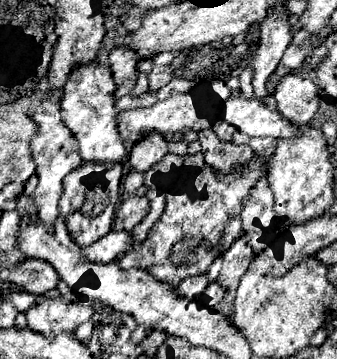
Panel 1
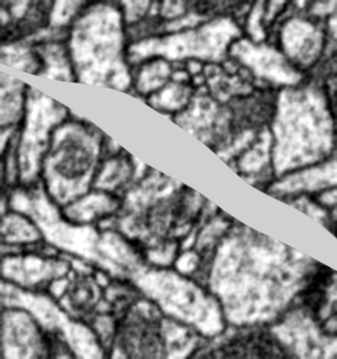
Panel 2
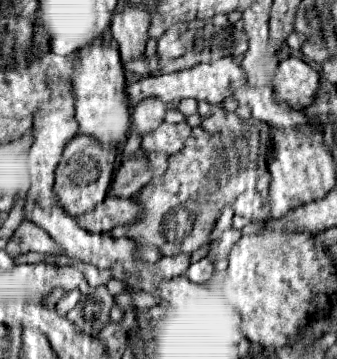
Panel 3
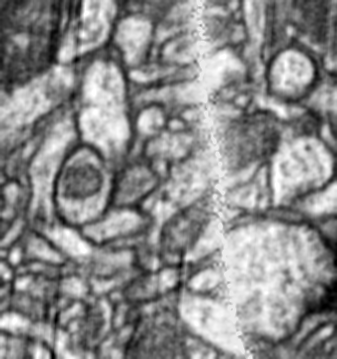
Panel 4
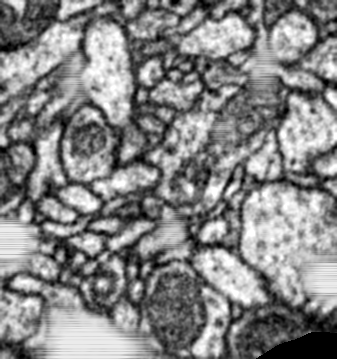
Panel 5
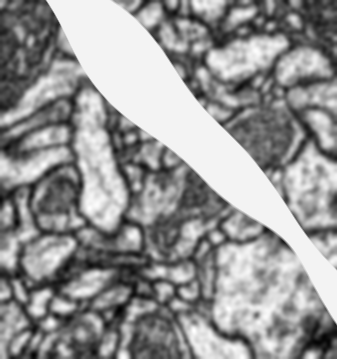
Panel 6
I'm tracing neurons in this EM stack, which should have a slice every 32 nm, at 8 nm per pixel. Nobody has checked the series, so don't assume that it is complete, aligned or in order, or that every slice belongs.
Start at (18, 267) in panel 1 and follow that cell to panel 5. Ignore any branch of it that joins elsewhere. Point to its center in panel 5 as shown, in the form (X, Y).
(51, 208)

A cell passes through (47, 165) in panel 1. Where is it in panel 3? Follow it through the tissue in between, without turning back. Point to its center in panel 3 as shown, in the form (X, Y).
(55, 123)

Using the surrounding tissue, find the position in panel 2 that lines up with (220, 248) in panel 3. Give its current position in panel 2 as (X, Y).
(208, 237)

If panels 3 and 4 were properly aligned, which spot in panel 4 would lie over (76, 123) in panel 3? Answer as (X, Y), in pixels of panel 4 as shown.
(77, 133)

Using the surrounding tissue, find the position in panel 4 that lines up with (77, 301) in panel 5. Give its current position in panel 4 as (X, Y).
(62, 343)

